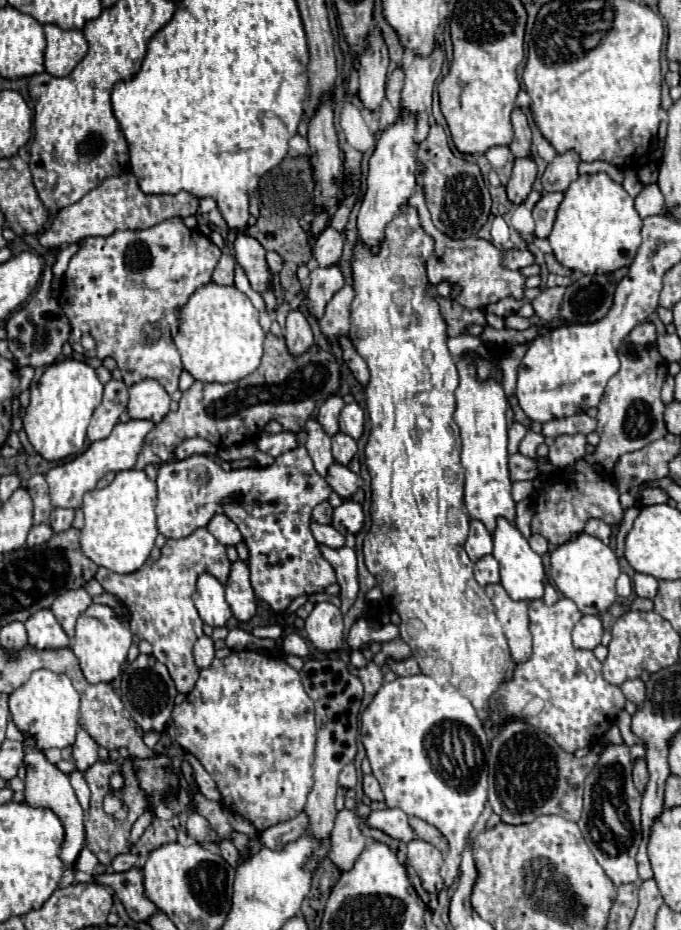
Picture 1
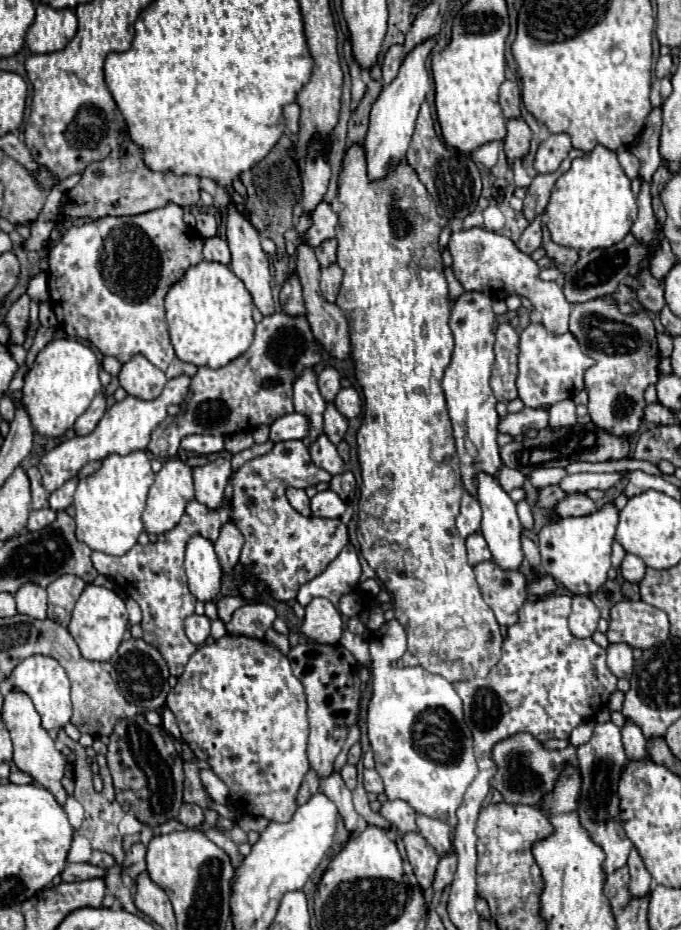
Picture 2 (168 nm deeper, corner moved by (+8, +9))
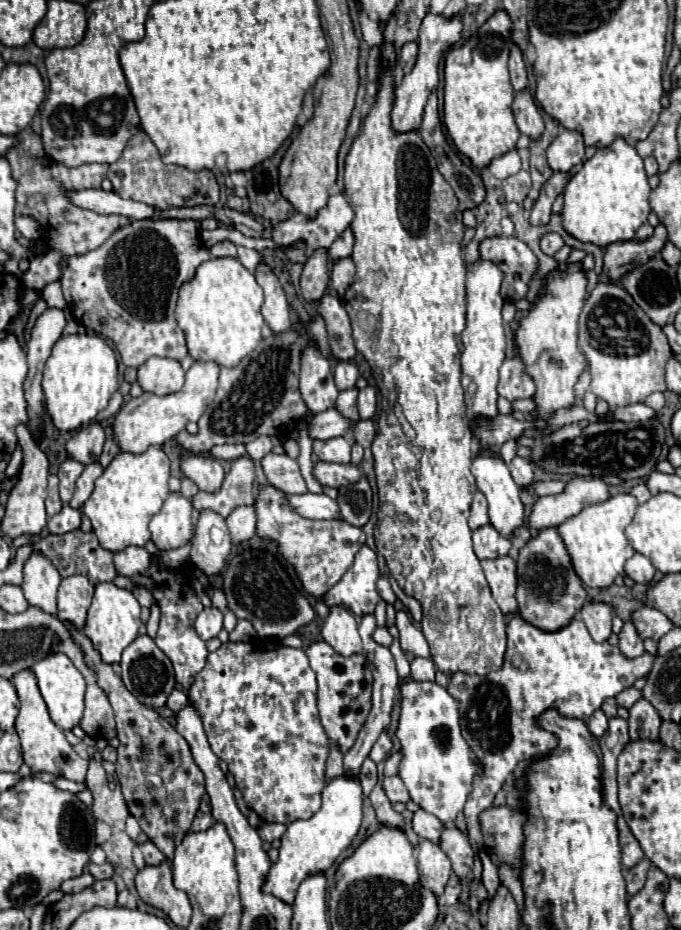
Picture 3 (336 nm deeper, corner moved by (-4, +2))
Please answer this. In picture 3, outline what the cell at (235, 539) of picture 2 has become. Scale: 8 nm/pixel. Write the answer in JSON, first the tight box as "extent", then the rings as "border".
{"extent":[226,507,256,547],"border":[[[240,507],[230,513],[226,519],[226,525],[230,529],[230,539],[238,547],[246,547],[248,541],[254,537],[256,531],[256,517],[254,517],[254,507]]]}

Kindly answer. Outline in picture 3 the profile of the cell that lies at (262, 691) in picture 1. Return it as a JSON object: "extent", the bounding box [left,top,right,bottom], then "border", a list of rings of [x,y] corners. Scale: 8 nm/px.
{"extent":[188,639,330,825],"border":[[[262,639],[250,643],[222,643],[218,651],[208,653],[204,669],[194,677],[188,699],[202,719],[212,751],[218,759],[226,761],[246,805],[256,811],[260,819],[288,825],[298,819],[308,819],[320,809],[320,793],[326,785],[324,763],[330,741],[318,719],[316,675],[302,649]]]}

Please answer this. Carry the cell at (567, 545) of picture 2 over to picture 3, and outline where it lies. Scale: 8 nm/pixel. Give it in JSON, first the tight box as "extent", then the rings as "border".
{"extent":[558,493,638,589],"border":[[[620,493],[600,505],[584,507],[576,517],[570,517],[558,527],[558,533],[572,559],[572,567],[584,587],[606,589],[614,583],[618,575],[624,573],[624,563],[634,555],[634,549],[624,537],[624,529],[632,523],[636,507],[638,505],[632,495]]]}

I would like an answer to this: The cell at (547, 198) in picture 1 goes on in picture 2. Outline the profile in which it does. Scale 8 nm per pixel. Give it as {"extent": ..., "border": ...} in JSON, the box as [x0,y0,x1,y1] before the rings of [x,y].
{"extent":[524,168,564,222],"border":[[[558,168],[556,172],[550,174],[538,174],[532,184],[526,190],[526,198],[524,198],[524,216],[528,222],[532,222],[538,214],[542,214],[548,206],[550,200],[550,192],[556,184],[556,180],[564,174],[564,168]]]}

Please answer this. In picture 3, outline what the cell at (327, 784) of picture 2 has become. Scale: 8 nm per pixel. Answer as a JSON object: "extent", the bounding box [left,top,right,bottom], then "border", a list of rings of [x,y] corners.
{"extent":[344,615,398,777],"border":[[[364,615],[362,621],[360,621],[360,637],[362,637],[362,653],[366,655],[366,661],[368,661],[368,667],[372,669],[372,675],[374,675],[374,693],[372,693],[372,711],[354,743],[354,747],[344,755],[344,775],[346,777],[354,777],[360,773],[360,767],[364,763],[364,759],[368,757],[374,741],[378,739],[378,735],[384,731],[384,727],[388,725],[390,721],[390,709],[392,709],[392,703],[394,699],[398,697],[398,673],[396,673],[396,665],[394,665],[394,657],[390,653],[388,647],[382,647],[382,645],[376,645],[372,641],[372,633],[376,629],[376,619],[374,615]]]}

